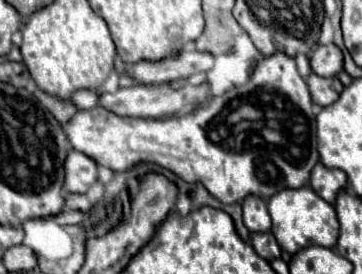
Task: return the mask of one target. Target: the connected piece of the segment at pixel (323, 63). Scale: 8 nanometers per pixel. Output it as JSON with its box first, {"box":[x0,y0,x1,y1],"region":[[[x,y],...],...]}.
{"box":[310,43,344,77],"region":[[[334,43],[318,45],[310,57],[310,65],[312,71],[320,77],[334,77],[344,67],[344,55]]]}

